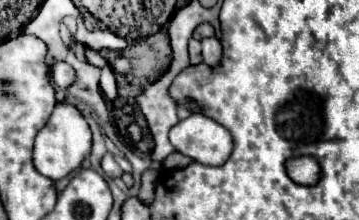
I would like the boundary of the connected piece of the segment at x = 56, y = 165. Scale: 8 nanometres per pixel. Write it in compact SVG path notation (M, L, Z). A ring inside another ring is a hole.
M65 101L55 107L55 111L51 113L45 127L37 133L35 147L33 147L33 163L41 175L57 181L57 179L67 177L71 171L79 169L81 161L89 155L89 151L91 151L89 125L83 119L81 111L71 101Z

